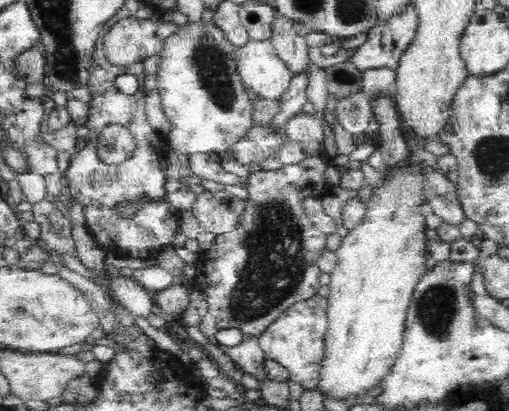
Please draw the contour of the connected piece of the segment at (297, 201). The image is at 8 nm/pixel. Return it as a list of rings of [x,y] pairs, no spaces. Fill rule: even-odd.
[[[304,147],[302,150],[305,154],[303,161],[295,165],[283,166],[276,171],[253,172],[244,180],[244,185],[249,191],[249,199],[244,201],[244,213],[238,217],[236,229],[217,235],[215,244],[208,251],[200,253],[198,272],[203,279],[202,292],[208,304],[208,311],[198,328],[210,343],[219,346],[232,358],[240,373],[245,371],[258,379],[266,377],[263,370],[264,352],[258,343],[259,333],[273,324],[288,308],[318,295],[317,290],[321,286],[320,274],[322,273],[318,261],[328,250],[328,235],[316,229],[313,221],[306,216],[303,204],[307,197],[321,200],[337,187],[333,186],[331,179],[325,177],[326,169],[329,166],[335,166],[335,161],[326,152],[306,153]],[[231,327],[237,327],[243,333],[242,342],[227,348],[217,342],[215,333],[220,329],[231,329]]]

